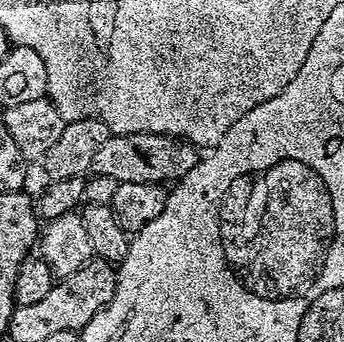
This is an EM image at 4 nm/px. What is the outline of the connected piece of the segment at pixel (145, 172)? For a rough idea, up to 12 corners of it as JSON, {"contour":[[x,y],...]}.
{"contour":[[112,134],[90,173],[167,184],[200,151],[169,134]]}

